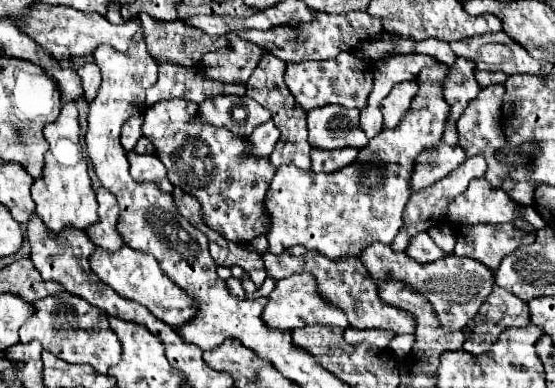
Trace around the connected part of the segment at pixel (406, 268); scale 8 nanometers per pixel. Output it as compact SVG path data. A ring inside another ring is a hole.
M372 243L372 247L366 247L362 251L360 261L366 265L366 269L370 271L370 275L374 277L374 281L378 285L388 275L392 275L392 279L408 283L412 289L416 289L426 299L430 299L430 303L434 305L434 309L438 313L442 327L448 329L448 331L464 329L466 323L476 315L476 311L480 309L480 305L484 303L484 299L490 295L490 291L494 287L492 269L484 267L482 263L478 263L476 259L470 259L470 257L448 255L448 257L436 261L436 263L420 265L414 259L408 259L408 255L392 251L390 245Z

